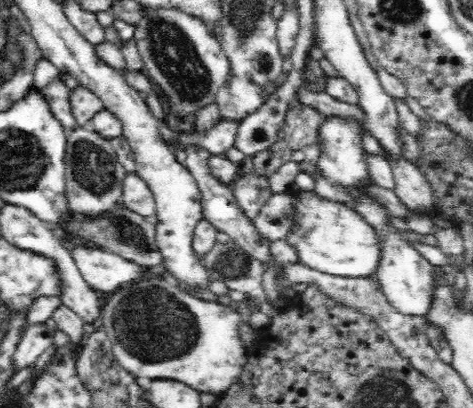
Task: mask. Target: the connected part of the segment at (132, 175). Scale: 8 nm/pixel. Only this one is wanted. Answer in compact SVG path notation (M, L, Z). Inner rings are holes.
M127 172L123 183L124 206L144 218L153 218L156 213L156 201L148 183L136 172Z

